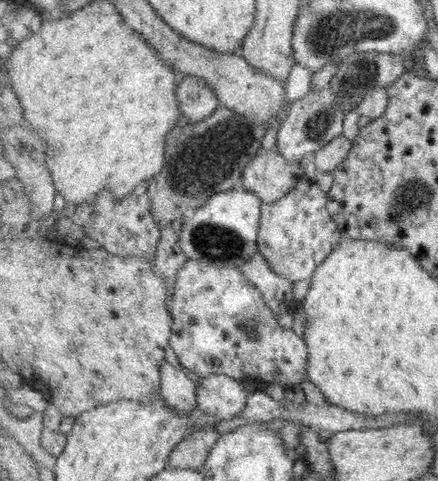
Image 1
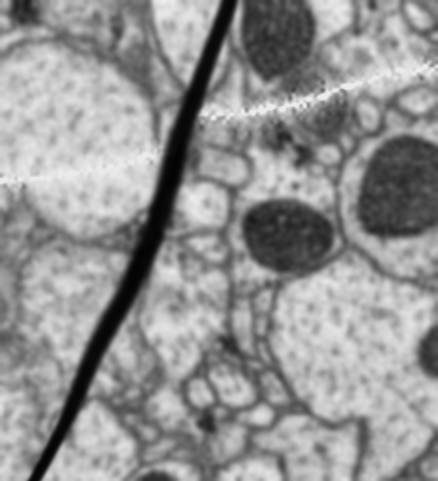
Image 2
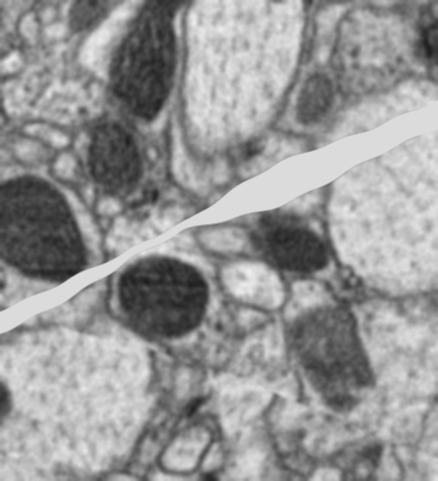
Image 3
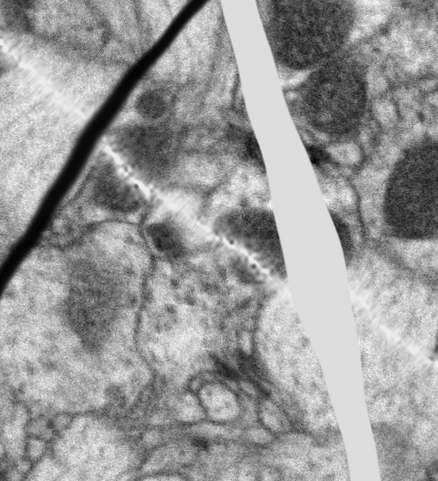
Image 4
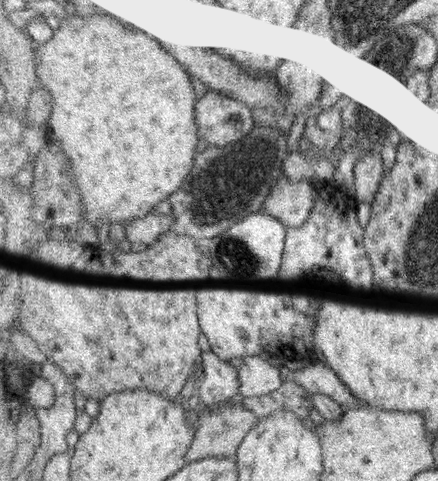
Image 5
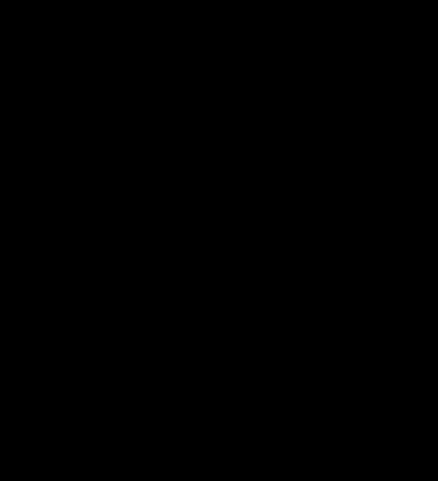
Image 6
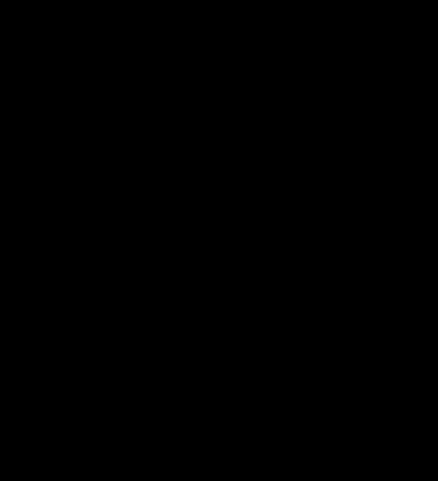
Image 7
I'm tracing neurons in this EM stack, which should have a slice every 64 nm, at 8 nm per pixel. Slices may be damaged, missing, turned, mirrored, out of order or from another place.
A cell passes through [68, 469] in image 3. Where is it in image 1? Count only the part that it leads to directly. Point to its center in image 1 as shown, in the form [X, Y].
[381, 332]

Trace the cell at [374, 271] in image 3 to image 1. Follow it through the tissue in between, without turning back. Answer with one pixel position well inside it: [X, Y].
[108, 115]

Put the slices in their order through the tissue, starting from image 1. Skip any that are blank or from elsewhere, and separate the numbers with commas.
1, 5, 4, 2, 3

